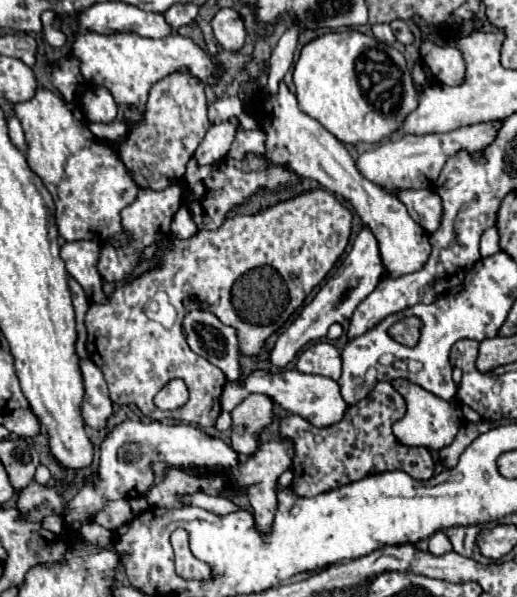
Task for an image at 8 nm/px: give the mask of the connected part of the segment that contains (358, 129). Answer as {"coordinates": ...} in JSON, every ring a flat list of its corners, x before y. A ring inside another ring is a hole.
{"coordinates":[[356,30,332,32,306,44,294,64,294,86,300,110,318,120,330,134,344,144,380,144,396,134,406,116,418,108,418,92,412,82,412,72,402,52,378,42]]}

